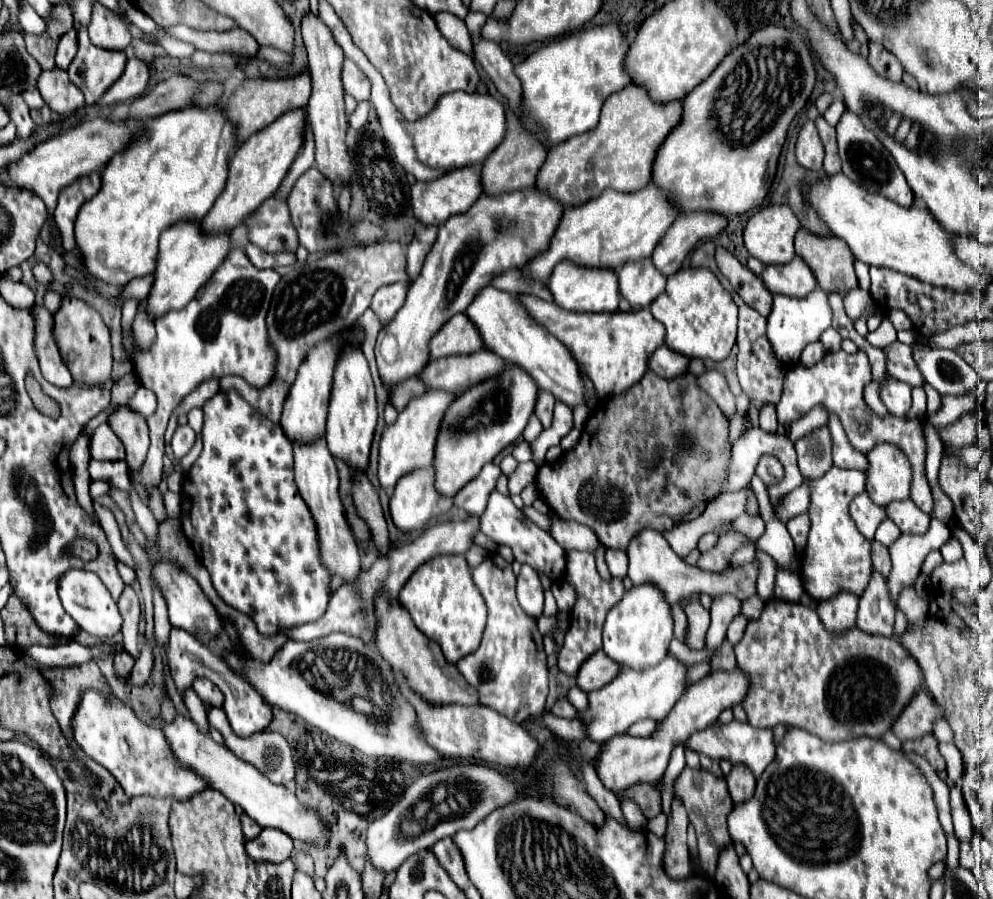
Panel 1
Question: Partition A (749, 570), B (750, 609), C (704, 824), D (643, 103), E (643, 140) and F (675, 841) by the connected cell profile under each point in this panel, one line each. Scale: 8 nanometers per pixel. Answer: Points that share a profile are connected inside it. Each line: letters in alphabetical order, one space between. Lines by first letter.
A
B
C
D E
F

